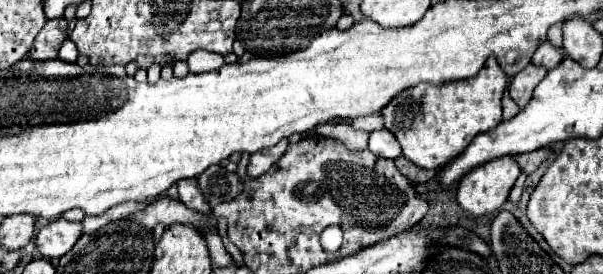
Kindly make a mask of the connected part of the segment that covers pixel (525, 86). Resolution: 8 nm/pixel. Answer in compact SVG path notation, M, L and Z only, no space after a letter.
M527 64L517 76L513 76L513 80L509 84L509 94L517 102L519 108L525 108L529 104L529 100L533 98L535 86L545 78L545 74L547 74L545 68Z

